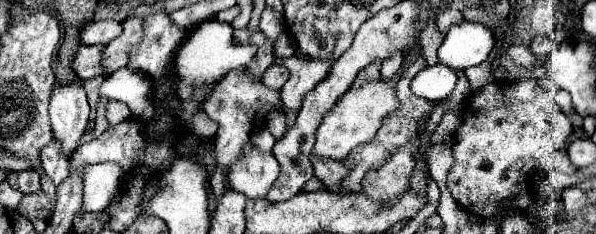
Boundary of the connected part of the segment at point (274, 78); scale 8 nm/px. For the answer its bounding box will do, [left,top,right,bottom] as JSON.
[261,64,289,90]

